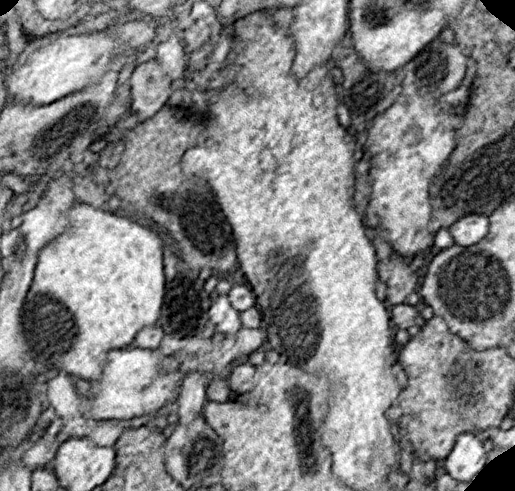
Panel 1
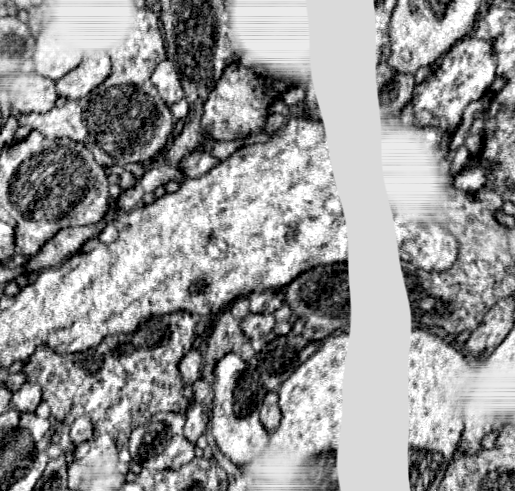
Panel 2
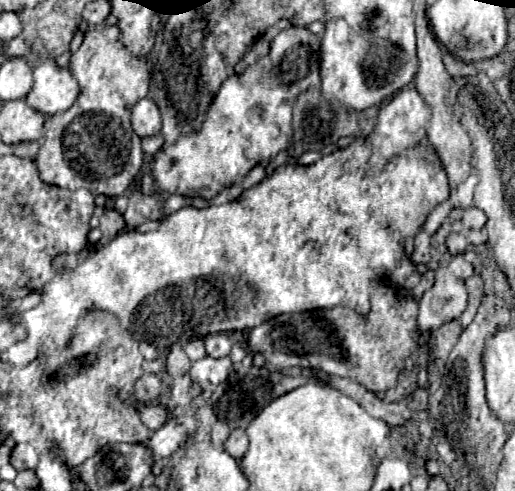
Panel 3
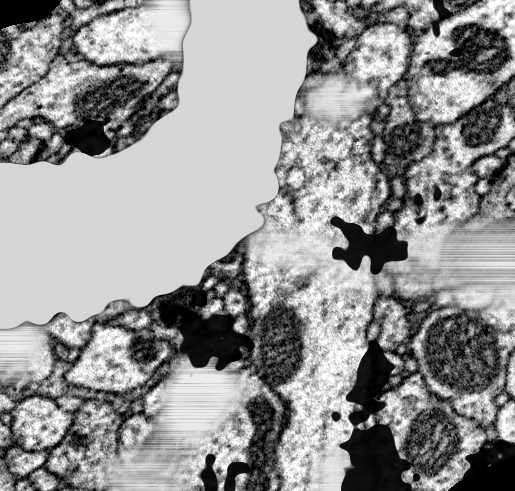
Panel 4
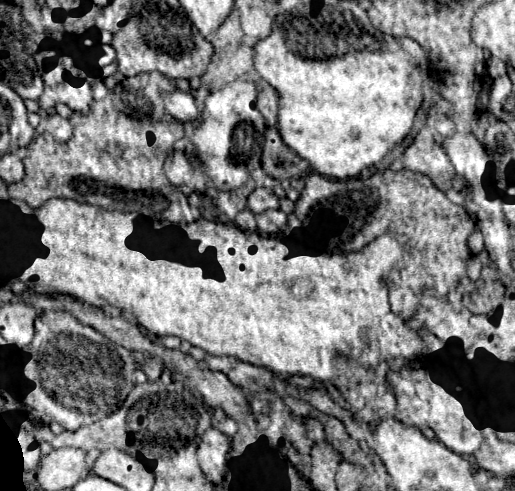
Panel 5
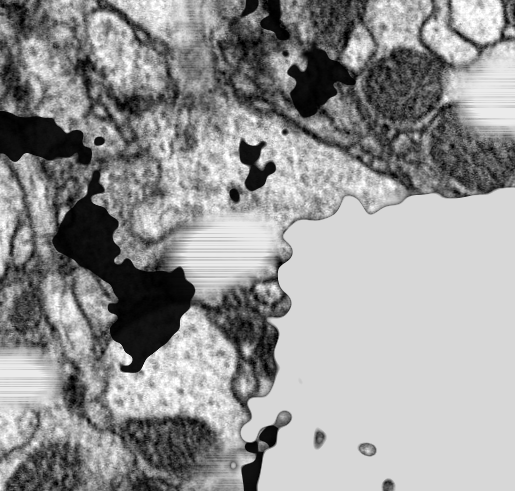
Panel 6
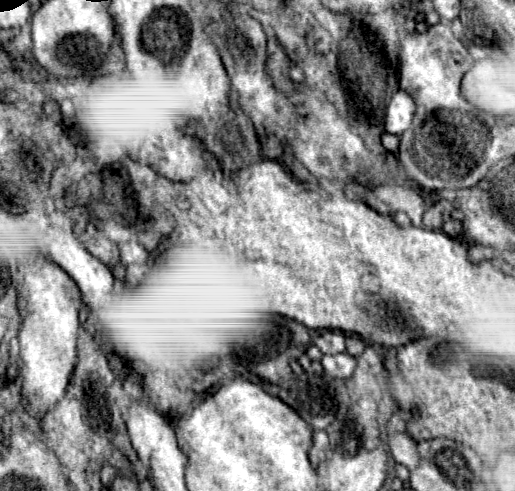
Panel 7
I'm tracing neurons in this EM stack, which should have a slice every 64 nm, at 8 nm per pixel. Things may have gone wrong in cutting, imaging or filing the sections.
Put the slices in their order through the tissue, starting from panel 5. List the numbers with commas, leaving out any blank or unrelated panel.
5, 6, 2, 7, 4, 1, 3

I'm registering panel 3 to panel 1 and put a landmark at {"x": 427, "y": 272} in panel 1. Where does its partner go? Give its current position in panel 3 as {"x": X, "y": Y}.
{"x": 133, "y": 178}

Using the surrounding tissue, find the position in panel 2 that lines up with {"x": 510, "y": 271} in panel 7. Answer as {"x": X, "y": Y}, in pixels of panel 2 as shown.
{"x": 80, "y": 253}

